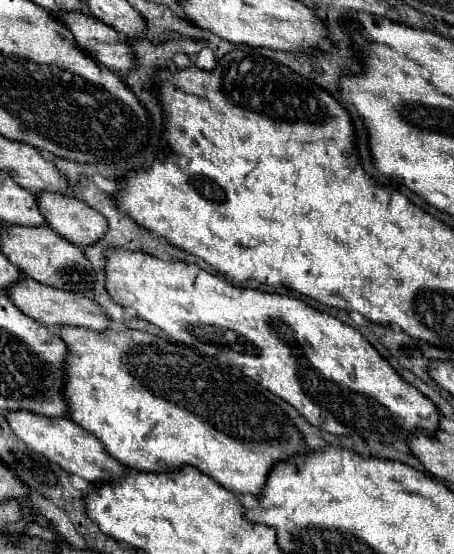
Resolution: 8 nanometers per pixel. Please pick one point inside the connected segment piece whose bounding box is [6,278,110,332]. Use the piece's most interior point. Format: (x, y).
(52, 307)

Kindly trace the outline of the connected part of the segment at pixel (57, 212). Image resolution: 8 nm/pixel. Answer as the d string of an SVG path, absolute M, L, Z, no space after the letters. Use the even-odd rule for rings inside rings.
M42 192L38 194L38 206L46 218L46 226L78 246L90 246L98 242L108 230L106 218L94 208L86 206L82 200L54 192Z

